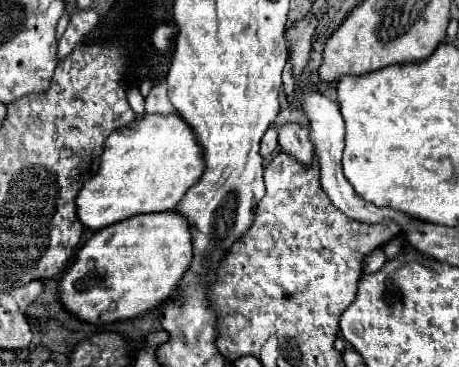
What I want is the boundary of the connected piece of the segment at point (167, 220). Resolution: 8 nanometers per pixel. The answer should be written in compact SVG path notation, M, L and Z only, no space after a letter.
M176 211L136 215L132 219L126 219L124 223L104 227L104 231L94 233L80 247L80 251L76 253L76 261L60 279L58 301L70 315L74 315L84 323L106 325L114 321L126 321L146 311L152 311L160 303L164 303L176 289L182 275L186 273L190 261L192 261L192 237L186 219L182 219Z

